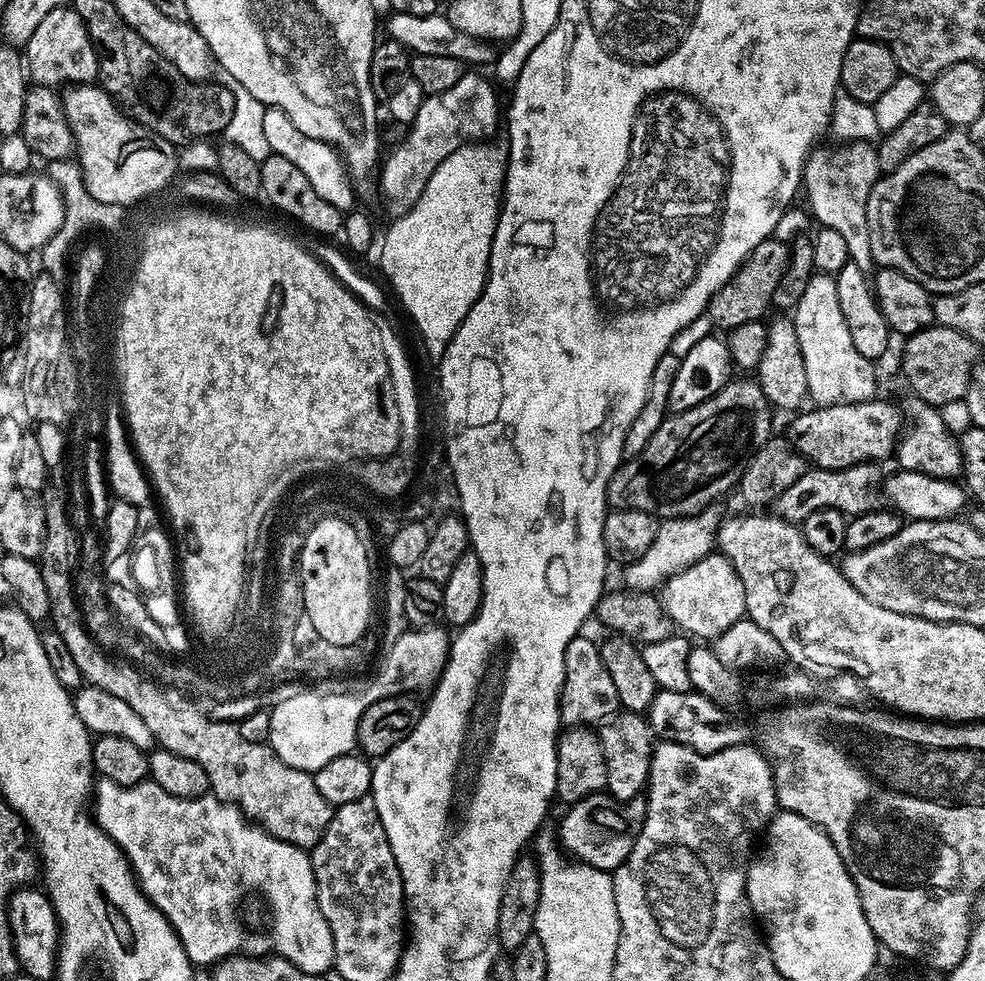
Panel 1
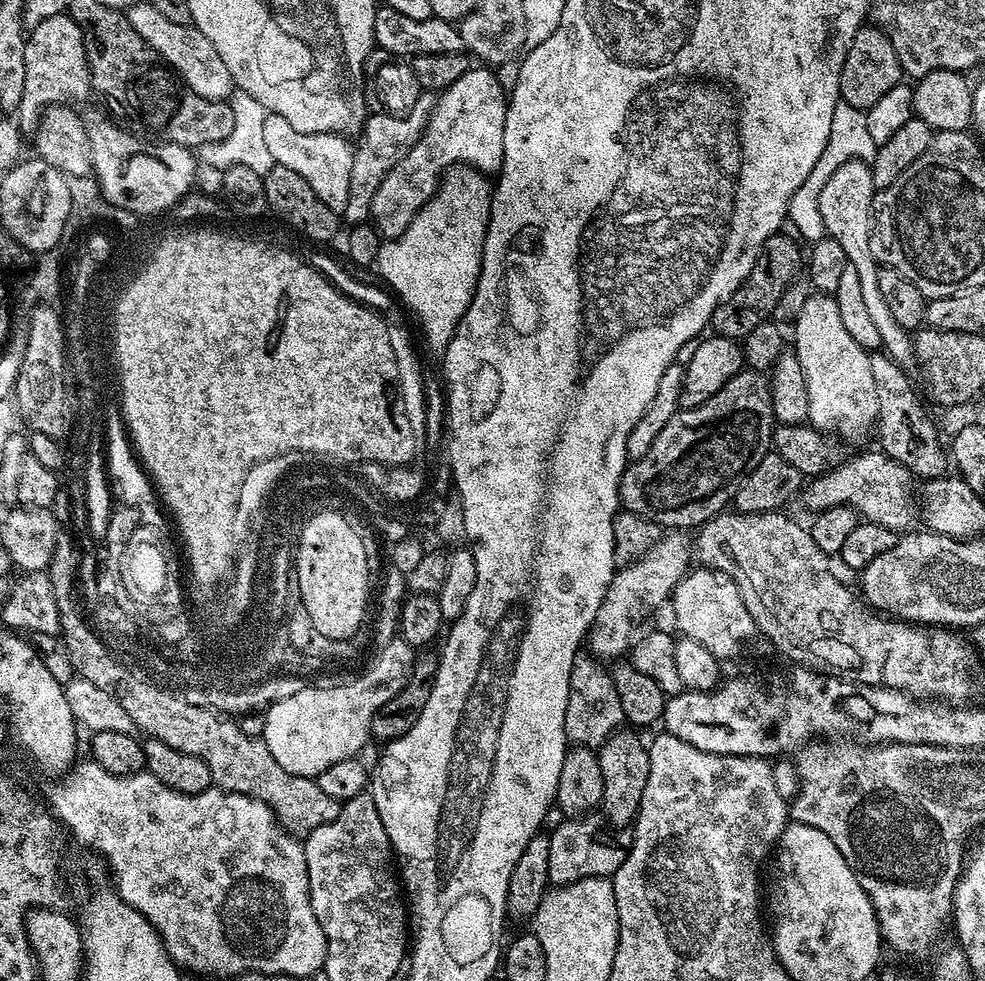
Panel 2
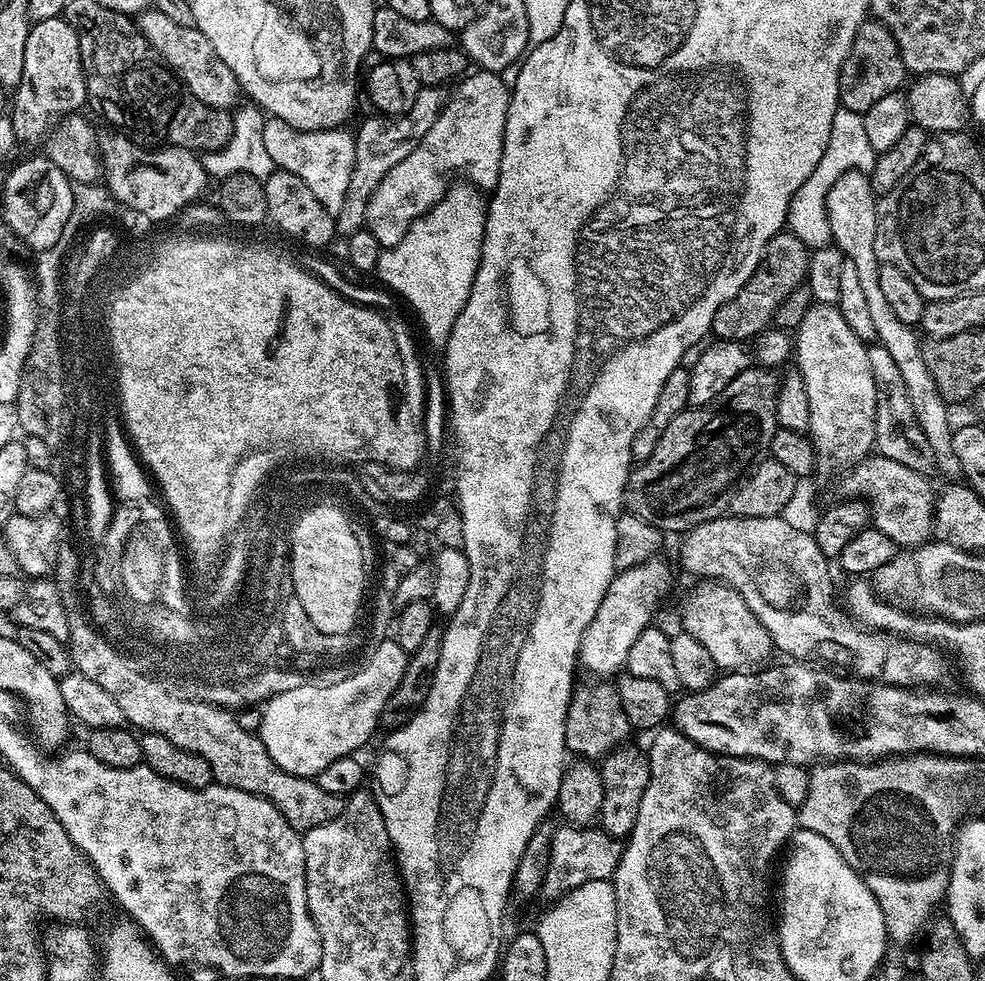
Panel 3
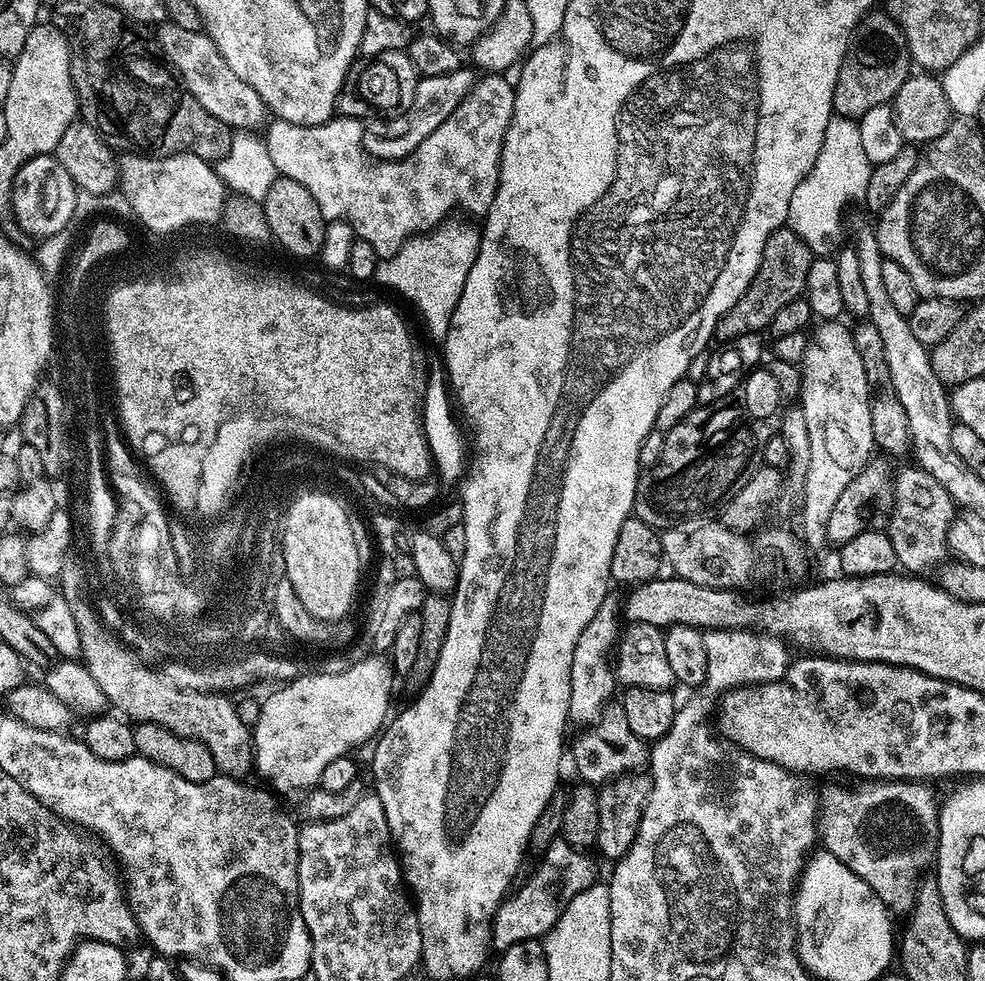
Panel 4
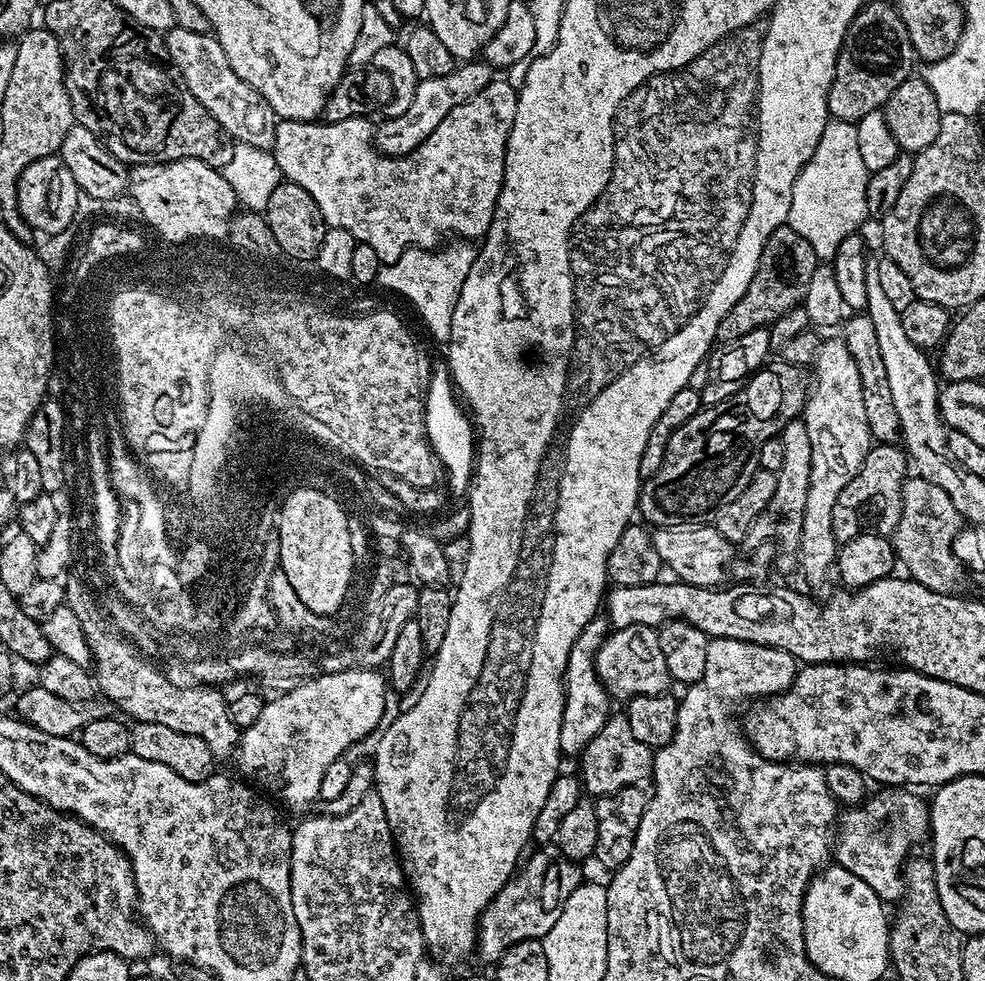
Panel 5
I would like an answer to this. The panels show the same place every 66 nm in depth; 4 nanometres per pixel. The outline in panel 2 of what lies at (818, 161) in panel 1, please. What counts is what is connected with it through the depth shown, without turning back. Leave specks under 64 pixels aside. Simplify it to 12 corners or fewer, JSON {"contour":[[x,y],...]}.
{"contour":[[872,169],[830,174],[818,206],[858,274],[883,351],[913,367],[913,337],[890,315],[870,250]]}

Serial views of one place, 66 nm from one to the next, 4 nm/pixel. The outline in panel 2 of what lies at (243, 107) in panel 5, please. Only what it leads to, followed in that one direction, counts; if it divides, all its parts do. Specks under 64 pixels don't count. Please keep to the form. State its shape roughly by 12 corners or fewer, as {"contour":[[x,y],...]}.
{"contour":[[147,2],[130,26],[207,100],[229,99],[230,70],[210,38]]}

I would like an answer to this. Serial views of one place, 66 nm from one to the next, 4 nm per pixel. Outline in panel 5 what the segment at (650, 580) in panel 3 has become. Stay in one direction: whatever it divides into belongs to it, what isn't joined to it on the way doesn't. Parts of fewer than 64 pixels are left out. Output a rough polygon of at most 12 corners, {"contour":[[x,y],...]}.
{"contour":[[607,619],[578,634],[564,671],[560,750],[575,757],[608,721],[596,673]]}

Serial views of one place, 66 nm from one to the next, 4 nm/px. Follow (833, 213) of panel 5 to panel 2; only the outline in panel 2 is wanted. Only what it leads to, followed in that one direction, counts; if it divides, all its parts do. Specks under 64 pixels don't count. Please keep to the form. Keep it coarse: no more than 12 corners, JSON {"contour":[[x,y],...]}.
{"contour":[[836,104],[830,138],[794,190],[787,223],[801,241],[826,234],[818,198],[830,174],[877,147],[865,109]]}

